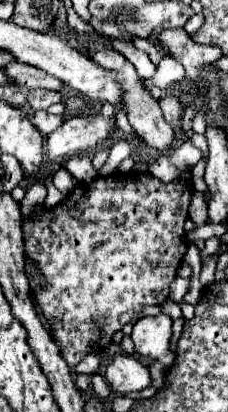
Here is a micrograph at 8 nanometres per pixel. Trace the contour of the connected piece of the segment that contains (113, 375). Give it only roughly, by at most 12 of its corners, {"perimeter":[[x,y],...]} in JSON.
{"perimeter":[[116,343],[104,379],[116,393],[146,389],[150,371]]}

